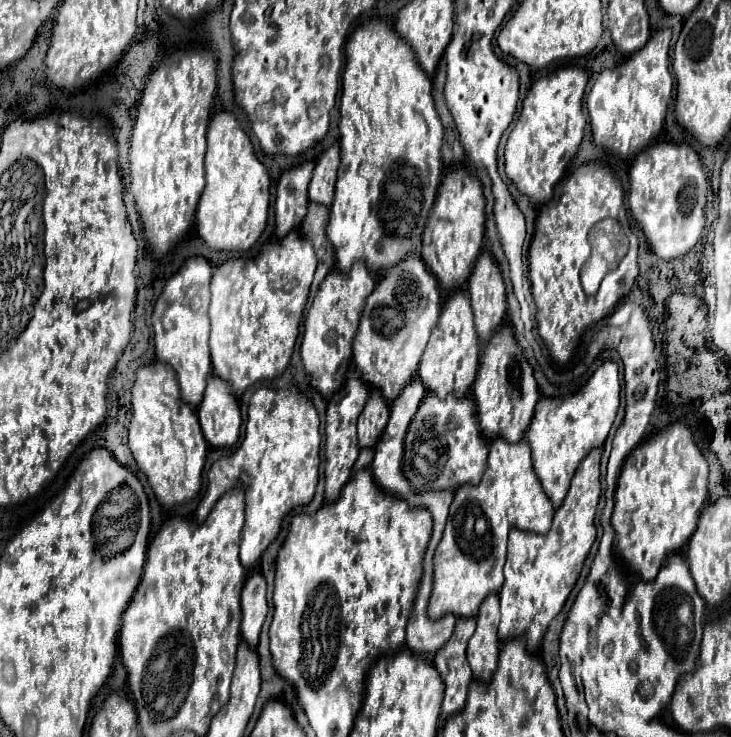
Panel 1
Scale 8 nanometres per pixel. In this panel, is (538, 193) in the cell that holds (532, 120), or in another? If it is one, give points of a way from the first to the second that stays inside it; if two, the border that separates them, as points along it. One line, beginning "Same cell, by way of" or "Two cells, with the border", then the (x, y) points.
Same cell, by way of (523, 143), (523, 175)

